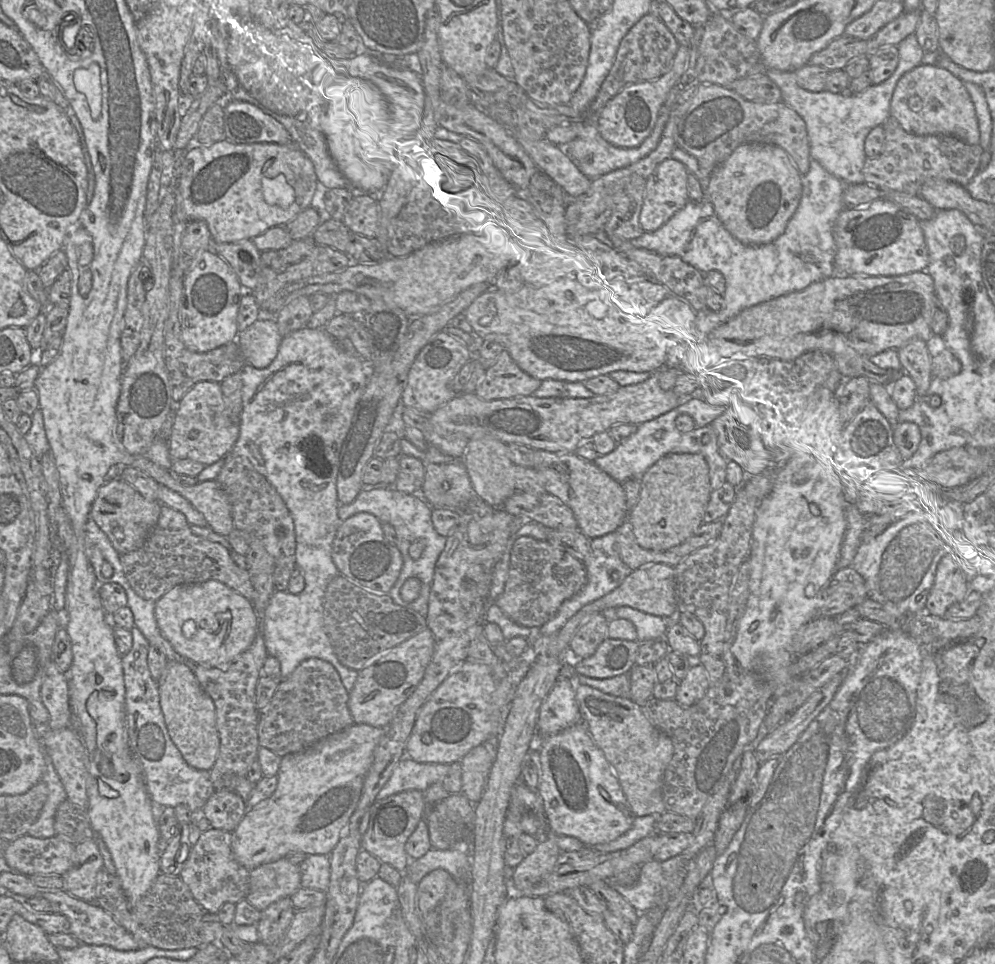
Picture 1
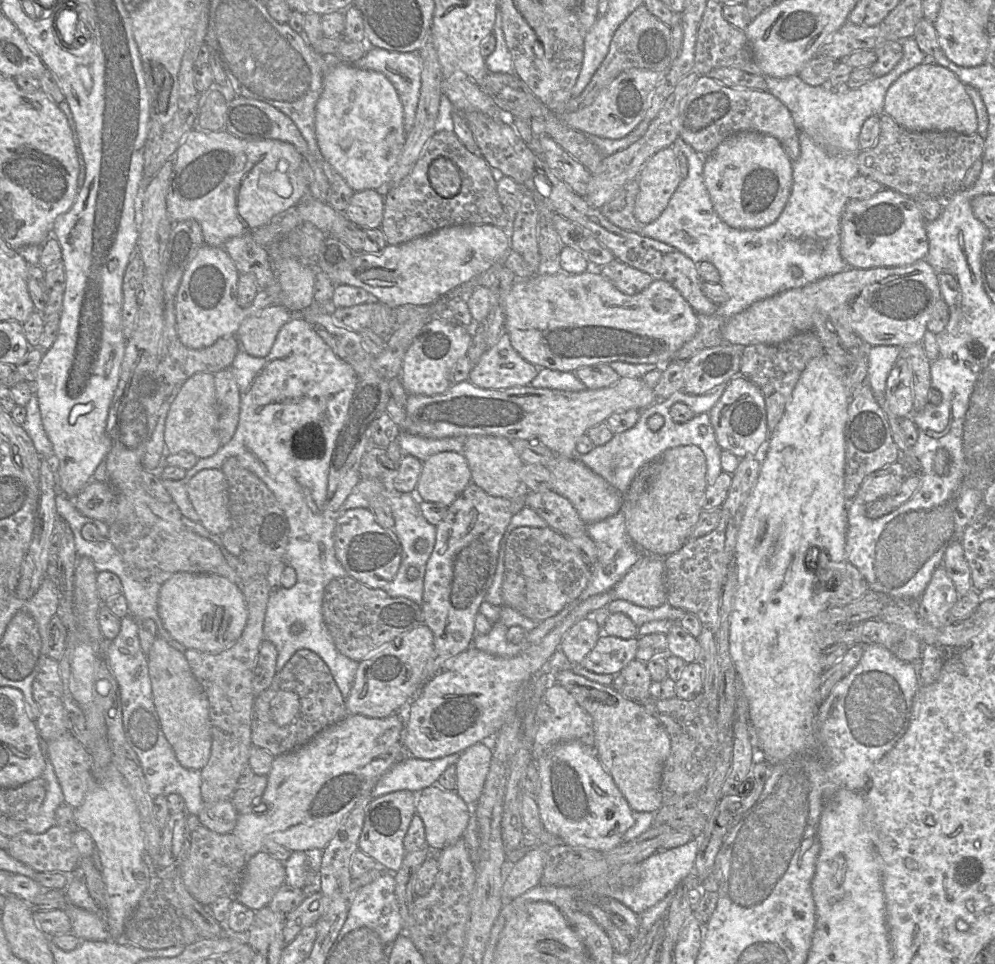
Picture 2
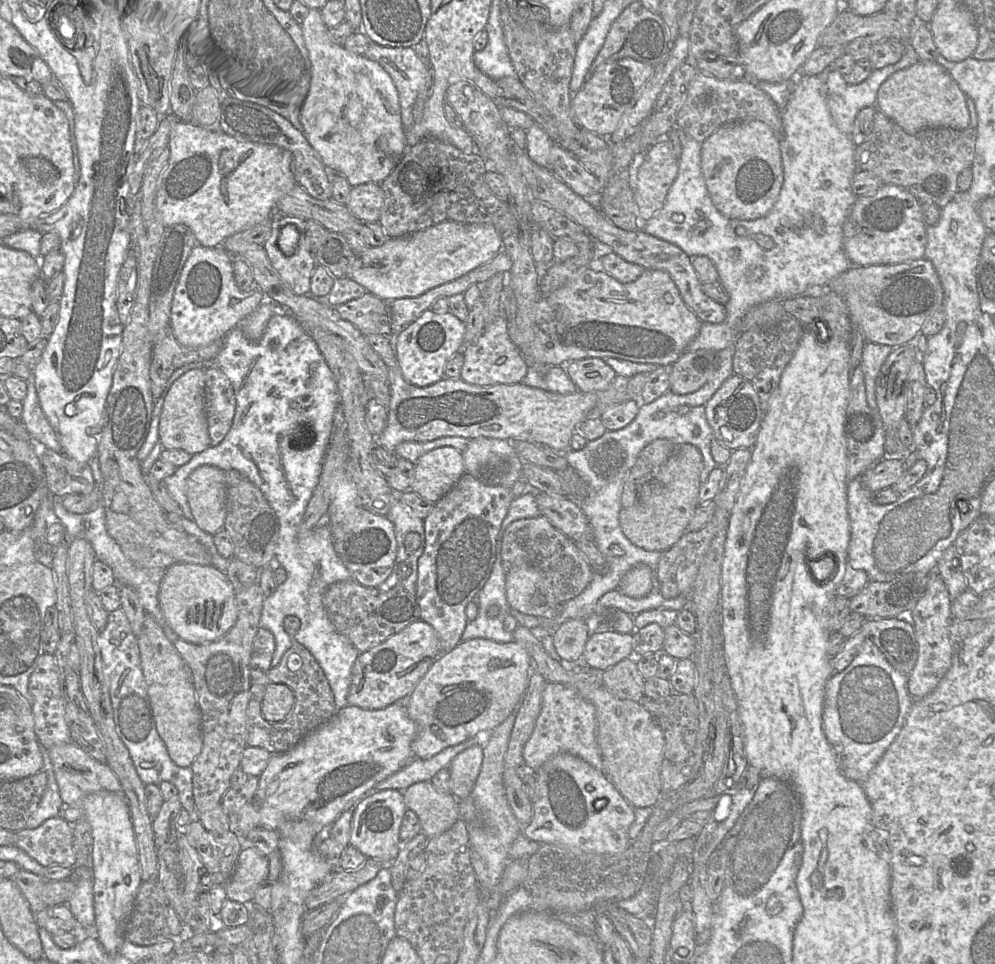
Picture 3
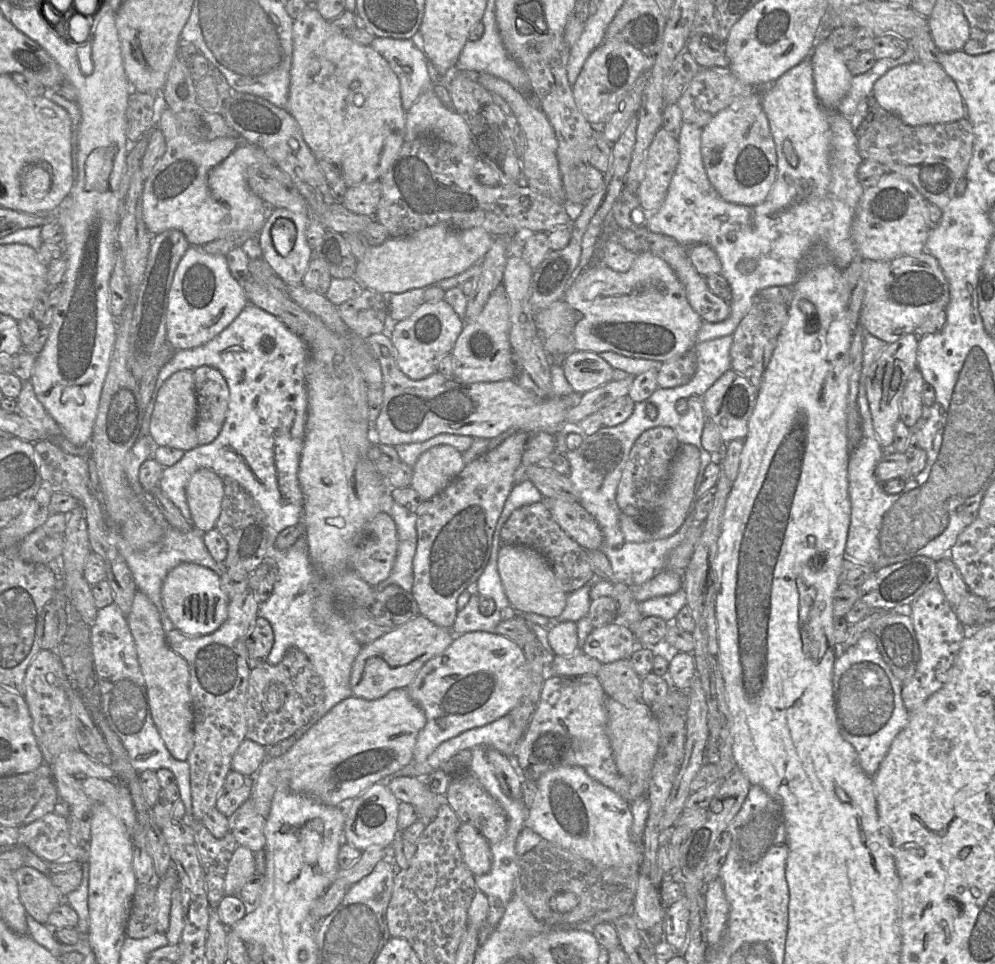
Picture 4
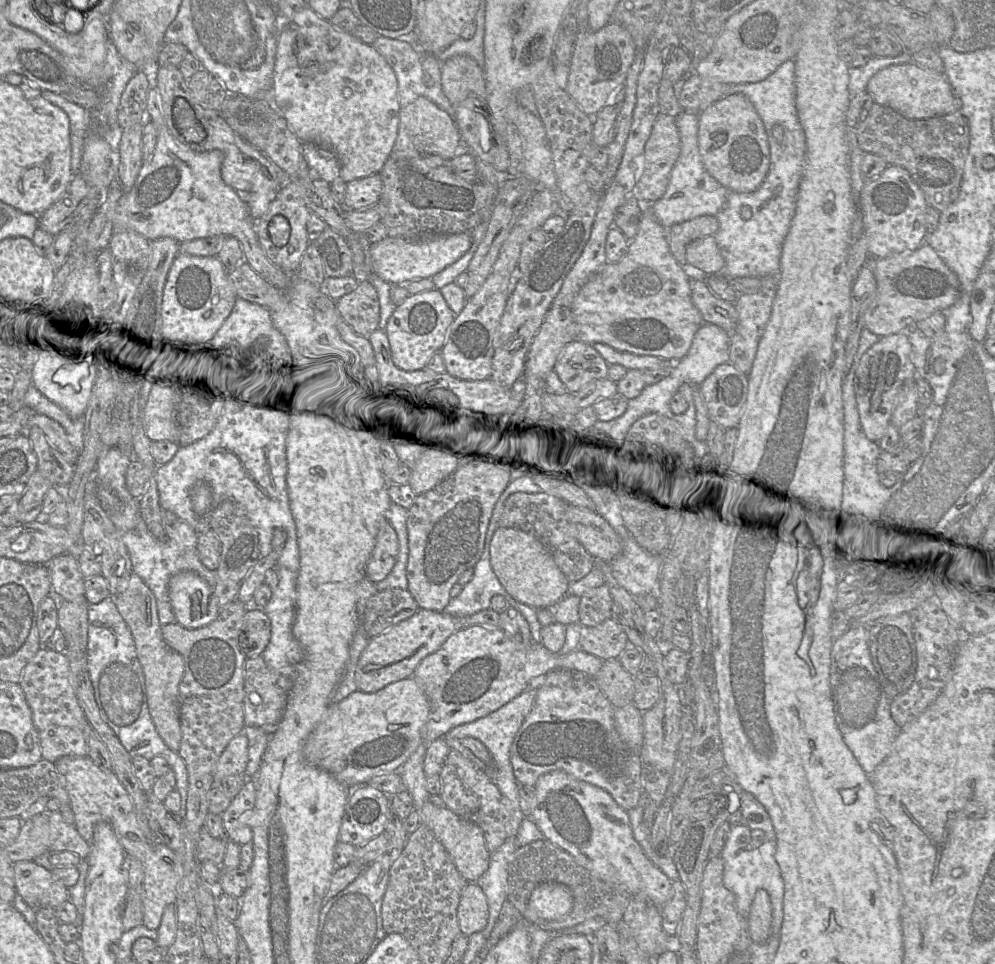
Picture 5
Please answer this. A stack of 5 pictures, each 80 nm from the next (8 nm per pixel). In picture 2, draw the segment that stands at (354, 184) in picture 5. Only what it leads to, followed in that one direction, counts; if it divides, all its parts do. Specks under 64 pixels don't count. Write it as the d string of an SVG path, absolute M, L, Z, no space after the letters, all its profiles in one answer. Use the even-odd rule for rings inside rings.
M378 190L354 192L345 210L347 219L363 228L379 228L383 220L384 197Z

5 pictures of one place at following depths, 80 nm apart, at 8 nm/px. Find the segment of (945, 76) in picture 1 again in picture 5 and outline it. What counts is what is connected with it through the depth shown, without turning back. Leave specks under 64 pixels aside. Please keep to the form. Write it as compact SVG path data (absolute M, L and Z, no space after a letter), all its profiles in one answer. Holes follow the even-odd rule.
M914 62L881 69L870 78L866 89L875 103L887 106L908 119L927 119L958 111L956 94L944 73L922 68Z

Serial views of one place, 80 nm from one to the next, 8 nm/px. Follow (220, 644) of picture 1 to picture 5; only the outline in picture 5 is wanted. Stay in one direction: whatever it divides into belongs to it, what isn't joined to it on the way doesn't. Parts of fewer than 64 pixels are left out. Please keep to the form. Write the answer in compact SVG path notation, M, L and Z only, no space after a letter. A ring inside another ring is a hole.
M193 572L174 574L168 583L168 593L175 621L184 628L206 626L220 611L214 587Z

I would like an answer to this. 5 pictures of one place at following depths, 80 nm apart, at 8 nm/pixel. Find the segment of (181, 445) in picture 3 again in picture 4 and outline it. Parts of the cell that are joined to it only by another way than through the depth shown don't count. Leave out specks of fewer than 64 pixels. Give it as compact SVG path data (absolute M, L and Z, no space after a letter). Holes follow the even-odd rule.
M193 370L172 374L160 387L151 415L149 437L155 446L169 446L183 451L199 445L196 433L197 400Z

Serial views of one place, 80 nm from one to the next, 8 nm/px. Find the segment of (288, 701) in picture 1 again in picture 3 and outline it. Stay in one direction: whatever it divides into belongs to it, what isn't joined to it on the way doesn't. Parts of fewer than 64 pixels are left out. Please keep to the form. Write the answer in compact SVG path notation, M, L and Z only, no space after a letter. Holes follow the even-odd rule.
M294 643L285 652L280 663L265 673L265 677L267 682L288 686L294 693L295 704L292 712L284 720L269 722L262 713L262 701L268 684L251 683L250 700L247 707L247 744L249 746L264 748L271 755L284 753L329 720L338 710L322 668L310 651L299 643Z

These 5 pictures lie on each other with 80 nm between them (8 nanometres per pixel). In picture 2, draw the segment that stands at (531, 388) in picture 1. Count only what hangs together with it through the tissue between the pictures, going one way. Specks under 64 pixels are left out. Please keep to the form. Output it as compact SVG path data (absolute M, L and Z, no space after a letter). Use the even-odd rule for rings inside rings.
M505 332L497 344L481 355L468 381L479 388L506 389L529 386L537 374L538 368L515 351Z

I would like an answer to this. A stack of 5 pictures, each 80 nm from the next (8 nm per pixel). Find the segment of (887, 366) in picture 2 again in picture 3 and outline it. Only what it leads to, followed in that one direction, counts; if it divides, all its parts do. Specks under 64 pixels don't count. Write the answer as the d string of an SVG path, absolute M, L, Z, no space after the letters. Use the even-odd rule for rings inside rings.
M866 342L863 347L860 366L865 380L867 402L872 409L877 409L876 382L880 368L892 350L891 346L873 342Z

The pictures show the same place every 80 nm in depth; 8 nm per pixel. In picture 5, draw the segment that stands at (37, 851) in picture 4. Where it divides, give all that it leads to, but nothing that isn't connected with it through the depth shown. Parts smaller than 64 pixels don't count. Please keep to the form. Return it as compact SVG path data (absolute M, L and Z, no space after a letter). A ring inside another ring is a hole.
M49 812L48 822L50 853L68 851L76 854L80 859L87 859L90 843L79 835L74 824L67 822L59 812Z

